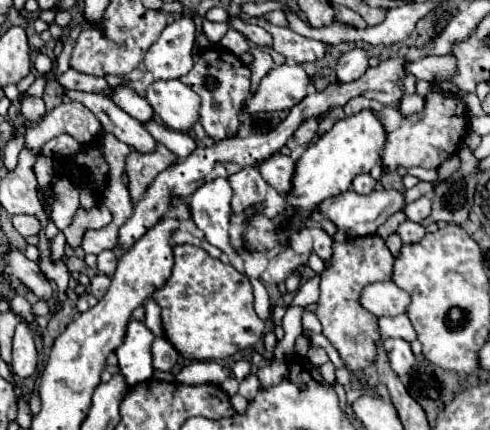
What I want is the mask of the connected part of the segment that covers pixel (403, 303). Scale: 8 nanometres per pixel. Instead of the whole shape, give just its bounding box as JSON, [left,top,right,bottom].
[361,281,411,317]

